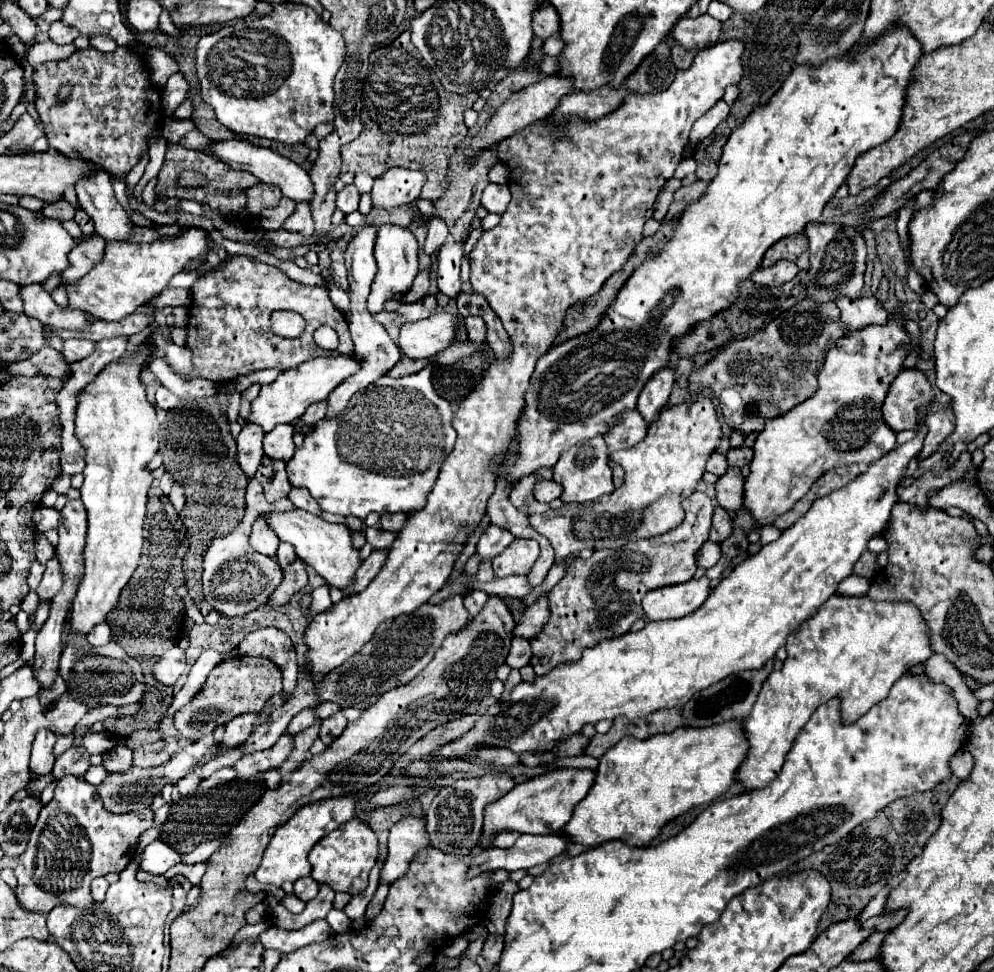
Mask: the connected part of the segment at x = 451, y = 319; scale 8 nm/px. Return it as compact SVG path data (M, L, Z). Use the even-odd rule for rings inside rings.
M448 311L432 313L428 319L406 323L400 329L400 351L410 359L430 359L456 343L460 317Z

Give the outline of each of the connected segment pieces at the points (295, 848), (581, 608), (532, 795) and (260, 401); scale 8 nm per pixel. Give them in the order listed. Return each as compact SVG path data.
M334 797L334 799L324 799L324 801L316 801L316 803L310 803L310 805L302 807L296 815L292 815L290 821L280 825L276 829L276 833L272 835L272 839L270 839L266 851L264 851L262 863L254 873L258 883L280 887L286 881L294 883L300 877L308 877L310 871L312 871L312 867L308 865L310 849L322 837L326 837L330 831L334 831L338 825L352 819L354 817L354 807L356 807L356 799L352 799L352 797Z
M692 493L684 503L686 519L672 531L626 543L620 549L594 551L588 559L574 559L566 577L550 591L550 621L532 639L532 667L536 675L546 675L554 665L572 663L582 657L582 649L596 647L602 639L628 633L632 623L642 619L642 597L658 587L684 583L694 577L696 551L708 539L714 503L706 493Z
M556 769L548 775L540 775L518 783L512 791L504 797L494 801L486 807L484 813L484 829L478 847L486 849L494 841L494 837L502 831L516 831L516 833L558 833L572 817L574 807L586 797L588 789L594 783L596 773L592 769Z
M316 357L312 361L302 363L300 367L288 369L276 377L274 383L264 385L260 389L260 395L252 401L252 413L246 421L254 421L264 427L264 431L272 431L280 423L294 423L298 417L304 415L304 411L316 403L324 401L332 389L336 389L346 377L356 373L360 369L360 359L350 357Z

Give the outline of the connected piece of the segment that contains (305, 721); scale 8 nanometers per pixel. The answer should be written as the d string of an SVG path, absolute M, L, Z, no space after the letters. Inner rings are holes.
M302 709L296 717L292 717L292 721L290 721L290 725L288 725L288 733L296 735L296 733L300 733L302 729L310 727L312 723L314 723L314 713L312 713L312 709Z

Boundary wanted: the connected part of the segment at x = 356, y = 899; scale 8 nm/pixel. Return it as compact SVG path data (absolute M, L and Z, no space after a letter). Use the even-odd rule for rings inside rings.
M378 859L376 865L372 867L370 883L368 883L368 887L364 889L364 893L354 895L354 897L350 899L350 903L344 907L344 913L346 913L350 919L360 919L360 917L364 917L364 913L366 913L366 905L370 903L370 899L372 899L376 887L378 887L378 875L380 875L380 871L382 871L382 865L384 865L384 863Z

